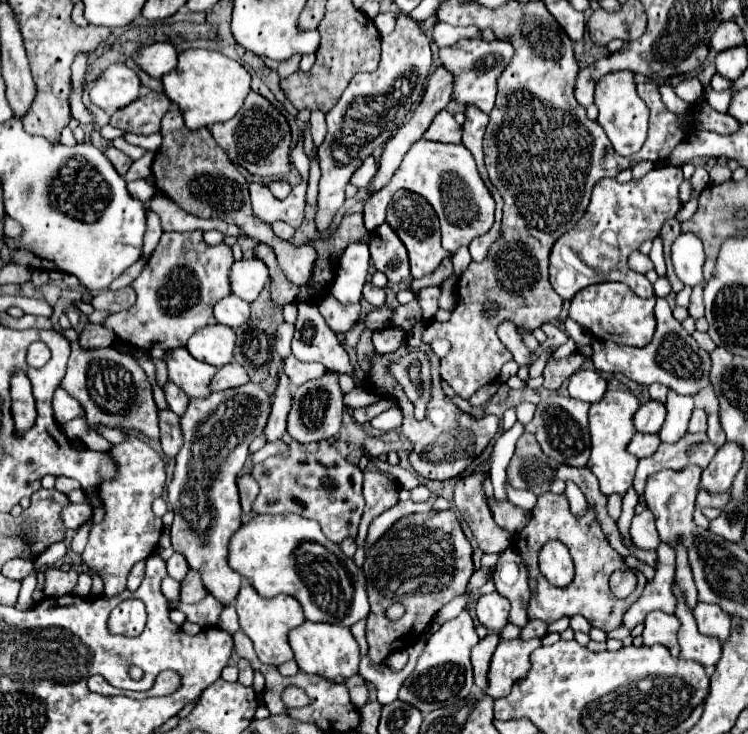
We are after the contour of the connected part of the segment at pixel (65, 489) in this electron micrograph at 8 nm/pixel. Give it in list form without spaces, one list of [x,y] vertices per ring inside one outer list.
[[[57,477],[55,479],[55,489],[61,491],[61,493],[69,493],[73,489],[79,489],[79,483],[75,479],[69,479],[69,477]]]

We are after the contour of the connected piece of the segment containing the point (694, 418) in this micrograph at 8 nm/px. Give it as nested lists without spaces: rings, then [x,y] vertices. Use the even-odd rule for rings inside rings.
[[[699,407],[693,409],[693,415],[691,415],[691,421],[689,421],[689,431],[691,433],[701,433],[701,431],[707,431],[707,413]]]

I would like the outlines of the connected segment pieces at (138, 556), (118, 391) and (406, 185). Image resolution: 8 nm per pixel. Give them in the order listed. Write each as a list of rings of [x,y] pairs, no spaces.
[[[125,433],[125,439],[121,443],[111,445],[107,455],[115,463],[115,477],[101,479],[97,489],[99,499],[105,507],[105,517],[101,523],[95,523],[91,527],[89,541],[81,559],[101,575],[105,583],[105,595],[113,597],[125,591],[131,567],[137,561],[147,559],[157,549],[159,529],[163,529],[163,521],[151,511],[151,503],[161,497],[167,473],[165,461],[159,457],[159,453],[149,443],[137,439],[131,433]]]
[[[71,343],[69,367],[61,381],[61,389],[65,389],[85,407],[85,417],[91,429],[93,425],[103,423],[119,429],[139,429],[143,435],[153,439],[159,437],[157,405],[151,395],[151,385],[145,377],[145,371],[137,365],[137,361],[131,355],[123,355],[113,347],[83,351],[77,343]]]
[[[425,139],[417,141],[403,157],[403,163],[395,171],[387,187],[369,197],[369,201],[365,203],[363,221],[367,231],[377,229],[385,221],[385,209],[397,189],[409,189],[413,193],[419,193],[433,205],[441,221],[443,247],[449,253],[455,253],[461,245],[469,245],[477,235],[487,233],[493,225],[493,213],[495,213],[493,197],[487,191],[483,179],[479,177],[475,159],[465,145],[443,145]]]

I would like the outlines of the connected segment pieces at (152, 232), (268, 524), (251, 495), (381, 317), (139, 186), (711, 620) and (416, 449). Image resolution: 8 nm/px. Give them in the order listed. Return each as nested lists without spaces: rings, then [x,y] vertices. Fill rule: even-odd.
[[[147,213],[147,231],[143,239],[143,257],[149,257],[151,251],[157,247],[163,229],[159,225],[159,217],[155,213]]]
[[[257,515],[243,523],[229,543],[229,567],[241,573],[261,597],[275,597],[279,593],[295,597],[309,621],[325,621],[343,627],[351,627],[359,619],[369,615],[369,603],[365,585],[357,581],[359,569],[353,559],[345,557],[339,545],[331,543],[317,521],[295,515]],[[301,543],[323,545],[327,555],[321,559],[313,553],[297,551]]]
[[[241,475],[237,479],[237,487],[239,487],[239,499],[241,499],[241,509],[243,513],[251,511],[251,503],[259,493],[259,485],[251,475]]]
[[[383,307],[381,309],[373,309],[365,317],[365,327],[369,327],[371,331],[379,331],[379,329],[383,329],[387,325],[389,317],[391,317],[391,311],[389,309],[383,309]]]
[[[137,179],[137,181],[127,183],[127,189],[131,191],[133,199],[139,199],[141,203],[147,203],[155,195],[155,187],[151,183],[147,183],[145,179]]]
[[[697,603],[697,607],[693,609],[693,615],[703,635],[717,637],[719,641],[725,641],[729,637],[731,617],[721,607],[715,607],[709,603]]]
[[[403,343],[397,351],[381,355],[381,353],[373,353],[369,359],[369,373],[367,373],[367,385],[369,391],[379,395],[381,399],[393,399],[401,413],[403,413],[403,423],[401,423],[401,433],[411,441],[413,449],[409,453],[409,463],[413,465],[413,469],[427,477],[427,479],[453,479],[457,477],[461,471],[465,471],[465,467],[489,445],[489,441],[493,439],[493,435],[497,433],[499,427],[499,419],[495,415],[485,415],[481,419],[471,417],[469,413],[461,411],[441,389],[441,379],[439,373],[433,373],[433,399],[431,399],[431,411],[427,411],[423,421],[417,421],[413,417],[413,403],[405,397],[401,385],[387,373],[387,365],[389,361],[405,355],[405,347],[409,347],[407,343]]]

